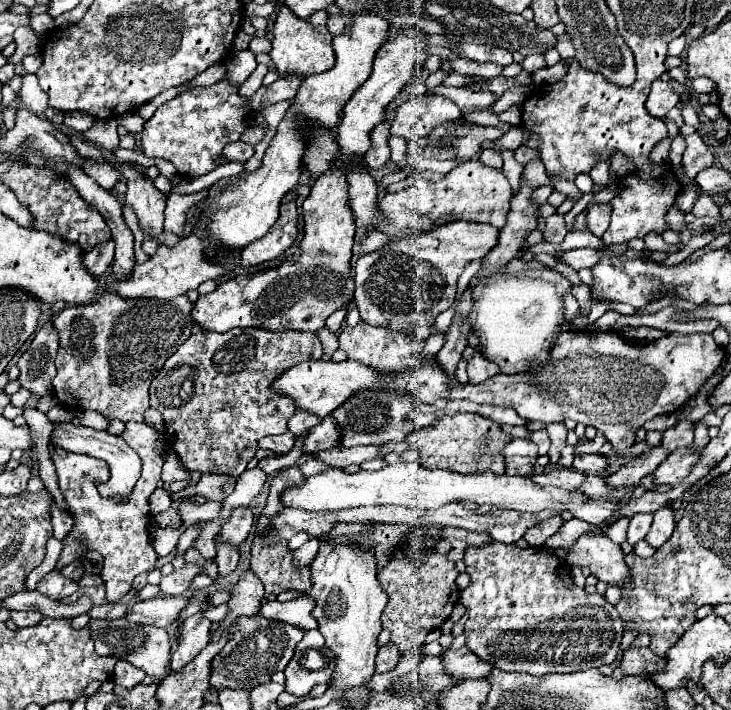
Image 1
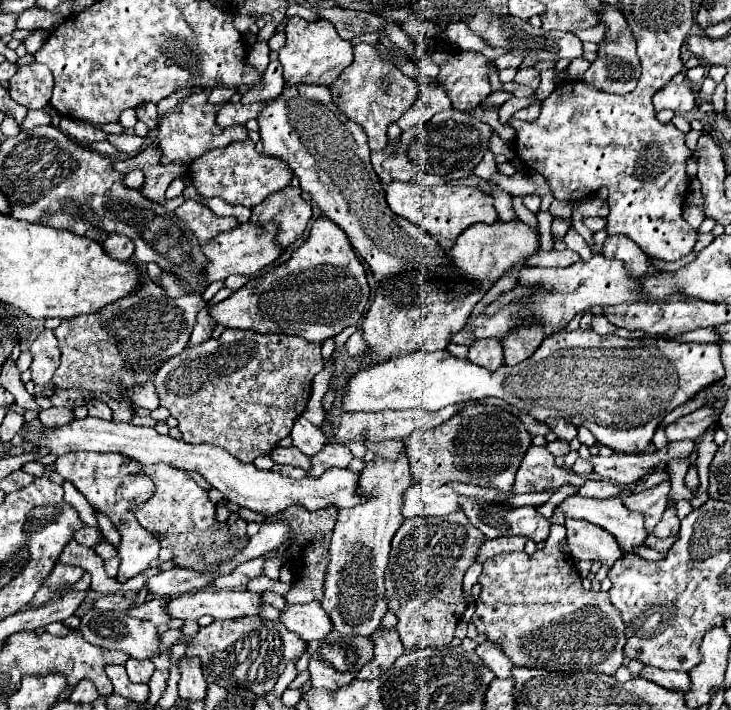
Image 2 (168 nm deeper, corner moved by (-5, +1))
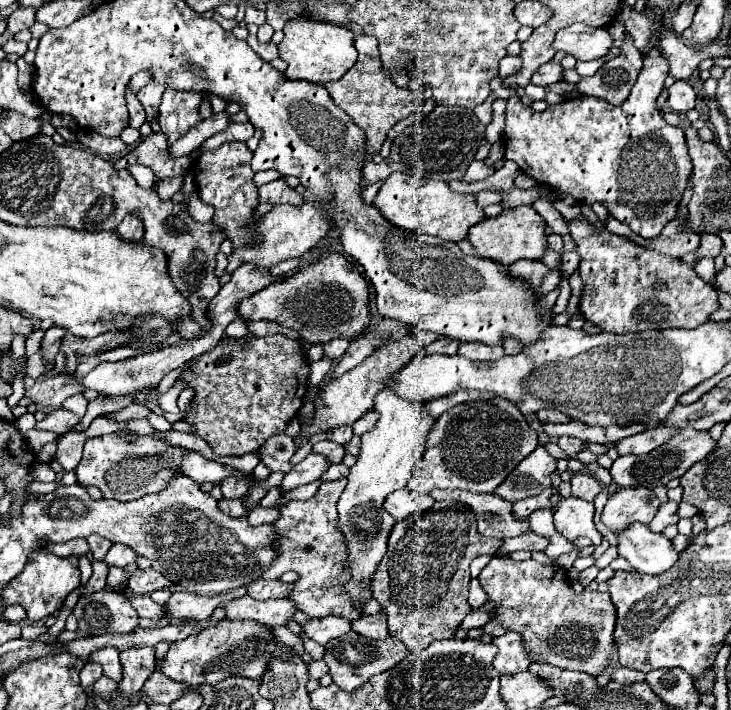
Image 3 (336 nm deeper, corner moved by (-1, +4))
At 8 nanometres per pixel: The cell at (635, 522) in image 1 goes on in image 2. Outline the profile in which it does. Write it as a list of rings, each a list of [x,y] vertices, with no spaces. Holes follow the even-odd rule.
[[[664,480],[664,482],[656,484],[654,488],[648,488],[646,492],[626,496],[624,504],[628,508],[640,508],[640,512],[646,518],[646,530],[650,534],[654,530],[654,526],[658,524],[662,512],[666,510],[668,494],[670,494],[670,480]]]

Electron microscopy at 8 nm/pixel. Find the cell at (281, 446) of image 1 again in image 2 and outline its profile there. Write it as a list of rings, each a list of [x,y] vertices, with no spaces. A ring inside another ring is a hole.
[[[300,416],[294,422],[294,428],[292,428],[292,446],[296,446],[302,454],[314,456],[324,444],[326,444],[326,436],[320,432],[320,428],[310,424],[304,416]]]

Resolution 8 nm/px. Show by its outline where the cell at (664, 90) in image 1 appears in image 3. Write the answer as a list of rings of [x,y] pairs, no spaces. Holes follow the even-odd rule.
[[[676,81],[668,91],[670,91],[668,105],[672,107],[672,111],[676,111],[676,113],[686,113],[686,111],[694,109],[696,93],[694,93],[694,89],[690,87],[690,83],[686,83],[686,81]]]

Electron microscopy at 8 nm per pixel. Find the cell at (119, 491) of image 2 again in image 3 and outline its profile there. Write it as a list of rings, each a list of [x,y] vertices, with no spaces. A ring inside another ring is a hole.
[[[118,433],[92,437],[86,441],[84,457],[76,467],[78,483],[82,483],[84,487],[98,487],[106,499],[134,501],[148,493],[162,491],[168,485],[168,481],[180,475],[180,471],[176,471],[176,467],[180,465],[180,451],[186,449],[174,447],[168,441],[158,439],[154,435],[136,437],[136,441],[128,441],[124,435]]]

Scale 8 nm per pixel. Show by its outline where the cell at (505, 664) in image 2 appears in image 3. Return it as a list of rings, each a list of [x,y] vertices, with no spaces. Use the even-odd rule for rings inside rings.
[[[508,631],[502,637],[494,637],[492,643],[498,647],[494,667],[502,675],[528,671],[528,667],[534,663],[530,659],[530,655],[528,655],[528,649],[522,645],[522,637],[518,633],[514,633],[514,631]]]

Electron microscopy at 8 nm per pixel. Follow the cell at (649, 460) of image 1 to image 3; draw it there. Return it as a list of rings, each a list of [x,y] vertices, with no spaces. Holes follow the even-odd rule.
[[[574,473],[572,475],[572,495],[580,497],[584,501],[594,501],[594,497],[600,493],[600,483],[590,473]]]

